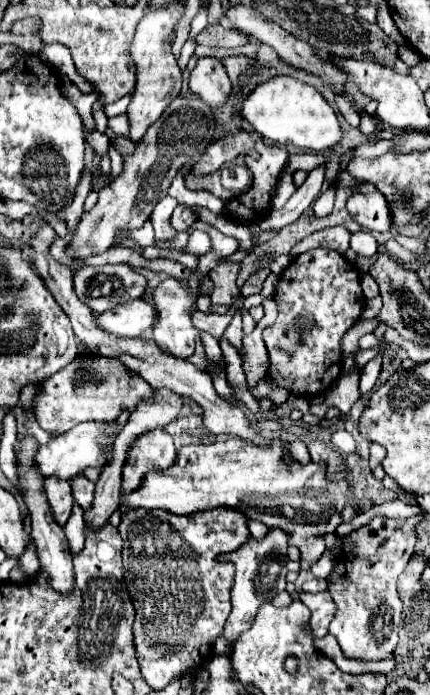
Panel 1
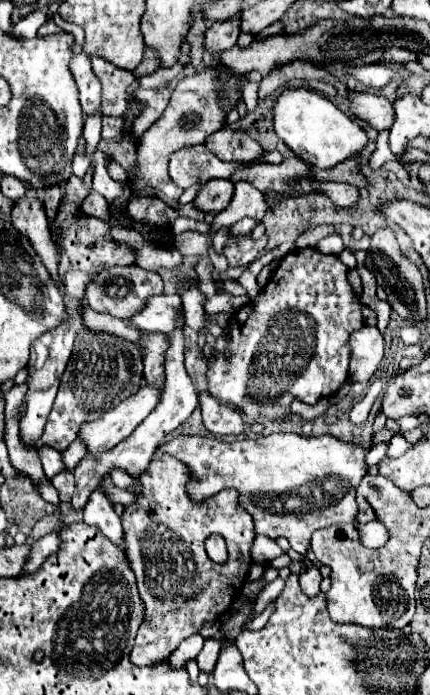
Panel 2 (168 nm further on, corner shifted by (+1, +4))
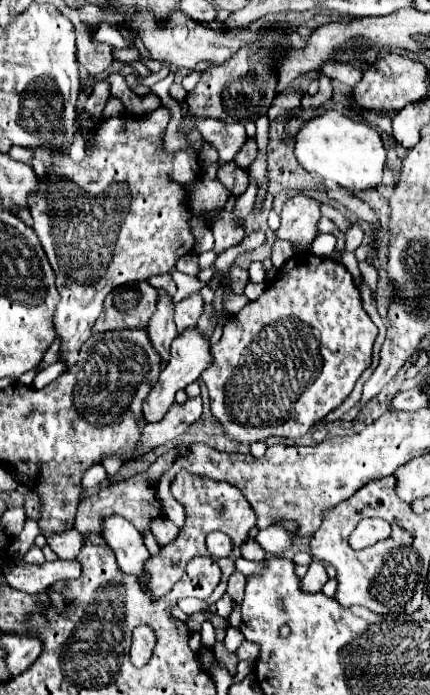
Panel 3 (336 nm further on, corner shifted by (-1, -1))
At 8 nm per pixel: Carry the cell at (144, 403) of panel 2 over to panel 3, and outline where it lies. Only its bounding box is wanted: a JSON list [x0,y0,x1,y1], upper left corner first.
[142,329,210,423]

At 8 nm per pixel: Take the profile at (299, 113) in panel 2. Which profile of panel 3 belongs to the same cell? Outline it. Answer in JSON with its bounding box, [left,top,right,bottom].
[294,109,386,191]

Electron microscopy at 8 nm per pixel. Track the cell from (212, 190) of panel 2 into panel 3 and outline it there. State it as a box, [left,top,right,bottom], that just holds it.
[218,163,248,197]

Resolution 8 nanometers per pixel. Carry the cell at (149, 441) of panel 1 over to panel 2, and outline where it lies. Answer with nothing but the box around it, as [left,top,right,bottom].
[122,456,254,666]

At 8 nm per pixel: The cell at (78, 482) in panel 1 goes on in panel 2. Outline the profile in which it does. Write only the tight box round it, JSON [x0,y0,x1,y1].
[84,490,124,548]

